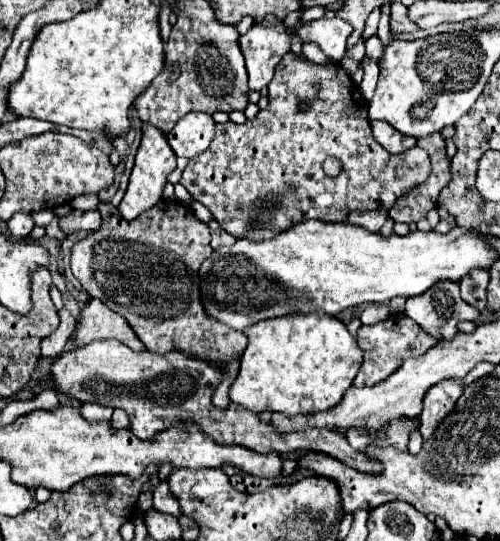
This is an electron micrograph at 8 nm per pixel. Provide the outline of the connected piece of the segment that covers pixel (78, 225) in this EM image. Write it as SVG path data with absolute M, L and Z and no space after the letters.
M72 211L72 215L60 219L60 227L66 233L76 233L76 231L96 231L100 229L100 213L98 211Z

